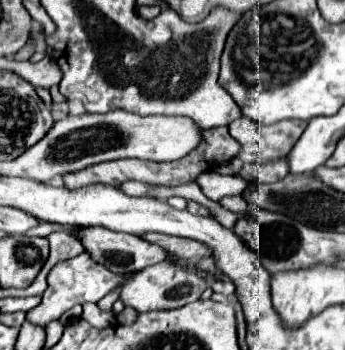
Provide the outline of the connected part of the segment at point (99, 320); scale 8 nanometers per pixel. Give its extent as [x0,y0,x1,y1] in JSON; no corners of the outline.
[84,304,116,328]

